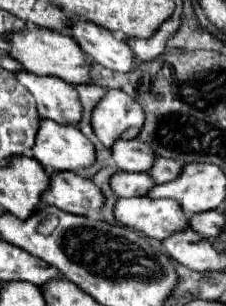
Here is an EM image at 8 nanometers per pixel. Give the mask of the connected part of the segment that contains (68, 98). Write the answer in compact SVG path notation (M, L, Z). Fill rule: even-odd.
M16 71L16 79L32 93L36 99L38 115L58 123L78 123L82 115L82 105L74 85L64 83L58 77L34 75L30 71Z

